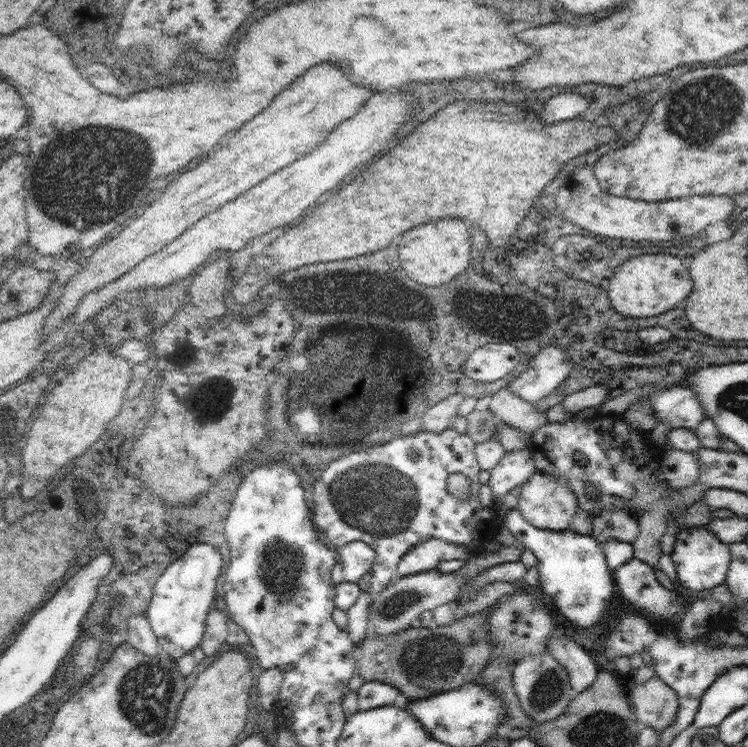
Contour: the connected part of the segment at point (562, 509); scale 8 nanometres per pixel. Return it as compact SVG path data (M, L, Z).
M536 471L525 485L520 487L517 509L532 526L552 531L566 531L571 528L572 517L579 509L578 500L572 488L563 479Z

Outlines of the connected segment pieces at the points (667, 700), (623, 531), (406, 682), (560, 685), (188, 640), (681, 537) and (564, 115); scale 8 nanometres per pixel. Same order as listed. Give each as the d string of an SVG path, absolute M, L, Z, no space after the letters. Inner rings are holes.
M658 676L647 682L634 682L628 696L632 700L633 715L640 725L663 731L674 723L679 708L677 692Z
M616 510L612 513L602 513L593 516L594 537L603 547L608 540L620 540L627 543L633 542L639 533L639 518L628 510Z
M505 595L483 611L456 618L446 626L424 627L416 624L392 635L378 635L369 628L367 636L357 649L356 673L362 677L363 683L378 680L394 686L402 695L402 700L423 700L472 684L485 670L494 651L488 620L498 608L498 602L504 598ZM378 654L386 654L388 660L380 662L376 658Z
M549 652L543 655L522 657L515 664L512 675L514 691L516 691L521 708L528 717L538 723L551 721L561 716L576 695L570 685L566 668Z
M210 544L192 546L182 558L168 566L154 586L146 618L152 626L161 653L172 660L191 654L201 645L206 626L206 617L214 607L216 580L222 570L222 553Z
M706 525L682 527L675 535L675 545L670 553L682 585L702 591L712 589L726 582L726 575L732 562L730 545L720 541Z
M574 92L558 94L544 104L544 114L540 118L544 120L543 123L554 124L554 122L580 117L588 107L589 102L580 94L574 94Z

